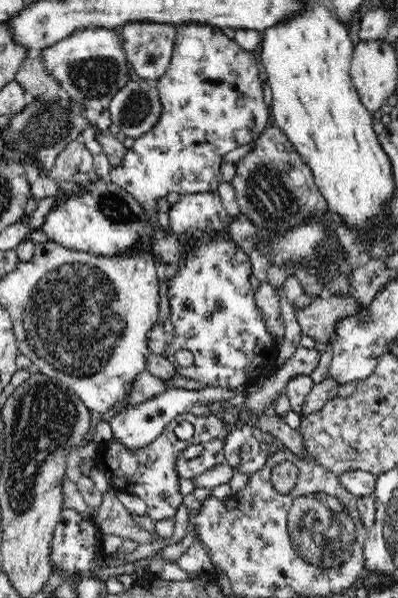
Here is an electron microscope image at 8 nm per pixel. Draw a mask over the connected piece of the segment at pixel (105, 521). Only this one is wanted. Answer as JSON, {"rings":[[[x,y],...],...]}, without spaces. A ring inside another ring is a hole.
{"rings":[[[107,491],[103,494],[94,523],[102,534],[116,535],[140,544],[154,540],[150,531],[142,528],[134,521],[131,513],[114,492]]]}

